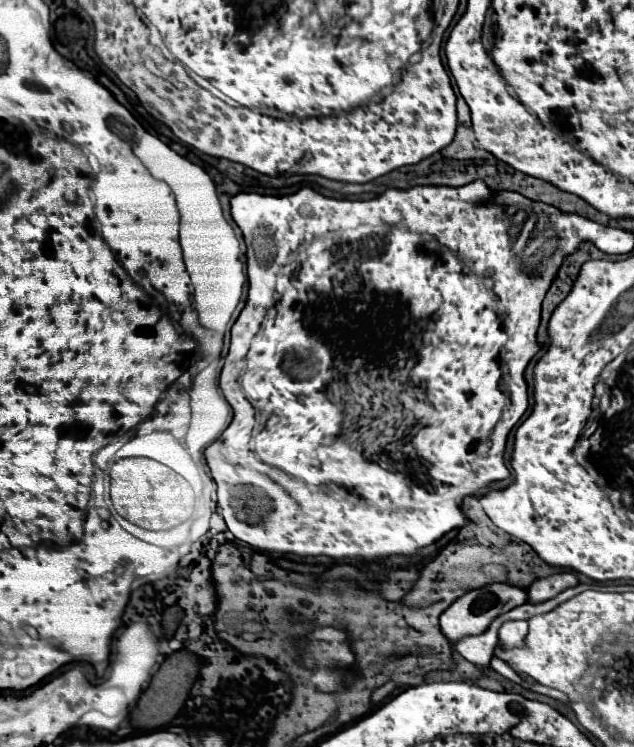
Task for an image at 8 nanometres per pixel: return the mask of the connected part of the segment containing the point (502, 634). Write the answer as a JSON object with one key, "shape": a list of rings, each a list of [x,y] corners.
{"shape":[[[506,622],[500,626],[500,632],[498,632],[498,646],[502,648],[512,648],[512,646],[524,646],[524,640],[526,640],[526,634],[528,634],[528,622]]]}

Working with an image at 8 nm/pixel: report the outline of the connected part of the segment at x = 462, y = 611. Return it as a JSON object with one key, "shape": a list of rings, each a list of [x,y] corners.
{"shape":[[[490,584],[490,586],[478,588],[478,590],[470,590],[464,596],[460,596],[450,608],[446,608],[442,612],[440,630],[452,644],[460,642],[466,636],[482,634],[492,624],[492,618],[498,618],[500,614],[506,614],[508,610],[524,604],[526,602],[524,594],[526,594],[526,590],[516,588],[516,586],[508,586],[508,584]]]}

